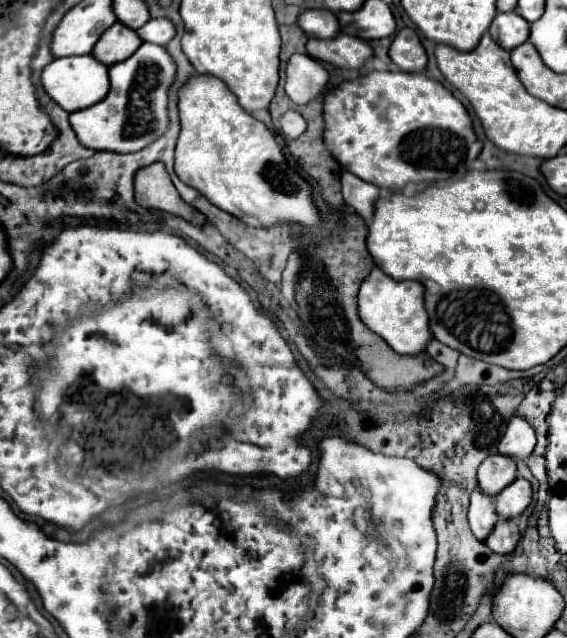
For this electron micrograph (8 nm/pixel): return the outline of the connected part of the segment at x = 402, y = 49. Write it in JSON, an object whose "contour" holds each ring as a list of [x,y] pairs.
{"contour":[[[409,27],[401,29],[389,49],[389,57],[393,63],[407,73],[423,73],[427,69],[427,53],[417,37],[417,33]]]}

